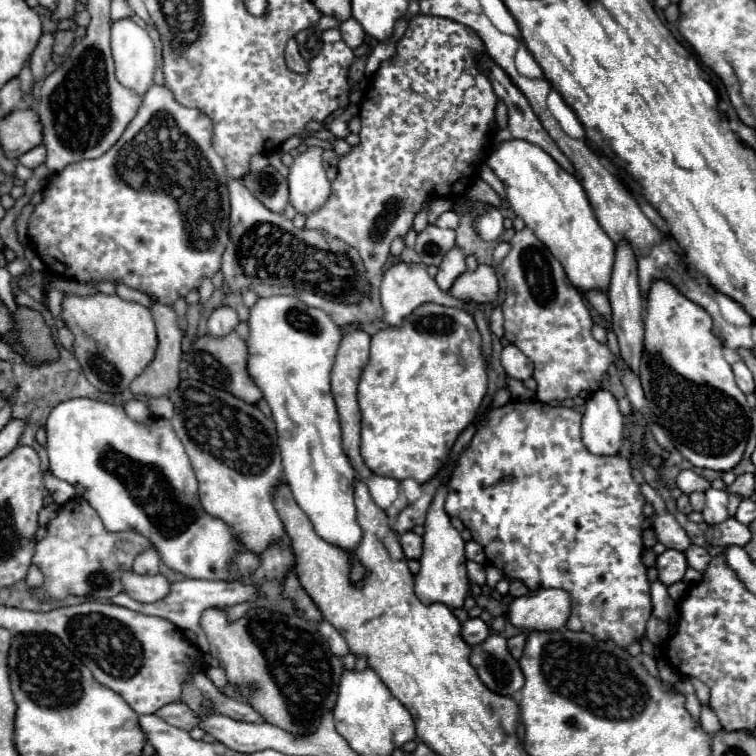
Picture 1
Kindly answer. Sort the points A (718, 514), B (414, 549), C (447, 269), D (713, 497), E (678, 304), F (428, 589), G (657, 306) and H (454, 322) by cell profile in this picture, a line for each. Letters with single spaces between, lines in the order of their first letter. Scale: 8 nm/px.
A D
B
C
E G
F
H

